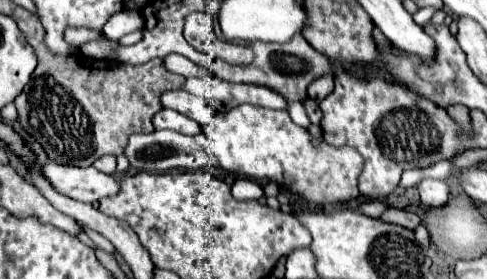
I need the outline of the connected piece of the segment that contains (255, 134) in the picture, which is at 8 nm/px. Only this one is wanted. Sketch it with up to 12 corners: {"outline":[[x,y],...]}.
{"outline":[[287,111],[217,113],[221,167],[317,203],[357,197],[361,155]]}

